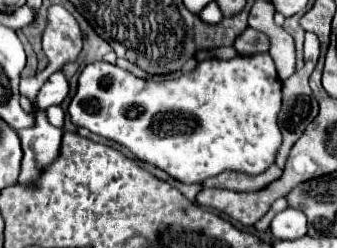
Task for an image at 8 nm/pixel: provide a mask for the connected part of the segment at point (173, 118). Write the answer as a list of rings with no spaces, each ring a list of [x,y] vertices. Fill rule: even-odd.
[[[255,52],[255,54],[249,54],[249,56],[237,54],[235,58],[229,58],[229,60],[209,58],[209,60],[199,62],[197,68],[193,72],[189,72],[189,74],[183,74],[183,76],[177,76],[177,78],[171,78],[171,80],[161,80],[161,82],[141,80],[141,78],[133,76],[131,72],[119,68],[117,64],[109,64],[109,62],[103,62],[103,60],[101,62],[93,62],[89,66],[85,66],[85,70],[81,72],[77,94],[71,100],[71,104],[69,104],[71,120],[77,126],[85,126],[85,128],[89,128],[91,132],[95,132],[95,134],[99,134],[103,138],[109,138],[109,140],[115,140],[115,142],[127,146],[139,160],[145,160],[145,162],[165,170],[169,176],[173,176],[175,180],[185,182],[185,184],[203,182],[205,178],[217,176],[217,174],[227,172],[227,170],[245,172],[245,174],[261,174],[261,172],[265,172],[271,164],[275,164],[279,146],[283,142],[281,128],[279,128],[279,112],[281,112],[281,84],[279,84],[277,70],[275,70],[275,64],[273,64],[273,58],[269,56],[269,52]]]

